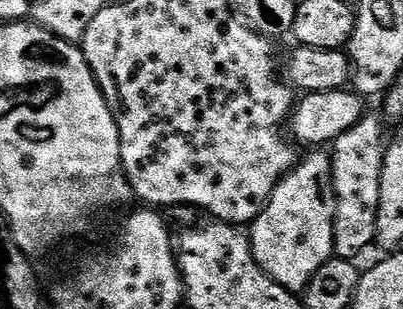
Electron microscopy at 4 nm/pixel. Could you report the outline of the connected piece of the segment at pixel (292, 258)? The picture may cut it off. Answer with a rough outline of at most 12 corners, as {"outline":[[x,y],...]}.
{"outline":[[333,161],[284,175],[251,224],[258,265],[283,289],[334,258]]}

